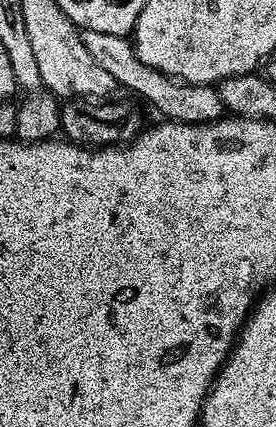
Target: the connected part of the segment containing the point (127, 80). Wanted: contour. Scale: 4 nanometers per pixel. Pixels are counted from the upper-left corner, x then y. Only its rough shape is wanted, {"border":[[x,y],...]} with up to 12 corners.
{"border":[[82,32],[93,61],[172,123],[211,123],[218,90],[137,57],[130,38]]}

